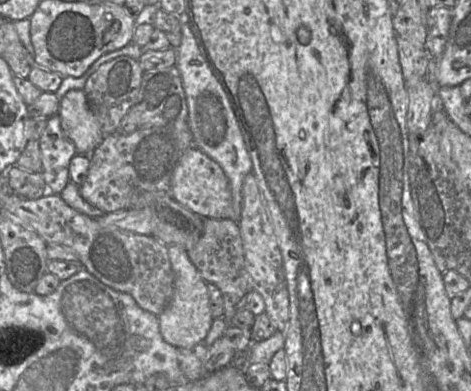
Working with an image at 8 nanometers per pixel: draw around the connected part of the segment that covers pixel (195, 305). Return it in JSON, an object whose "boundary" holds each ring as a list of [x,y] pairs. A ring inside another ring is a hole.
{"boundary":[[[179,245],[168,246],[168,255],[174,273],[174,290],[159,315],[159,329],[168,344],[177,349],[190,348],[203,342],[214,320],[210,311],[208,284],[191,262],[185,248]]]}

